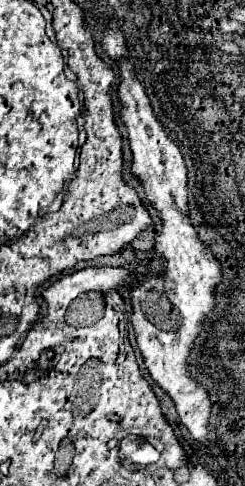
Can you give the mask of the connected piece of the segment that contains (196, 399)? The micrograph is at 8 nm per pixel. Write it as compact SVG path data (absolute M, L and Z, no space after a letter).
M107 21L101 45L113 61L119 61L121 67L119 101L123 109L121 119L127 125L127 137L133 151L131 173L143 181L145 199L155 205L163 215L163 229L155 241L155 251L159 257L167 259L167 269L161 277L149 277L141 285L131 287L131 325L135 329L137 345L151 377L175 401L179 421L201 445L207 445L211 399L207 387L191 379L187 371L187 359L193 351L195 339L205 329L205 321L215 315L217 283L221 283L225 269L211 251L211 247L199 239L199 233L189 219L189 187L183 155L179 147L167 137L161 123L155 119L145 89L135 77L133 65L127 61L125 39L115 21Z

